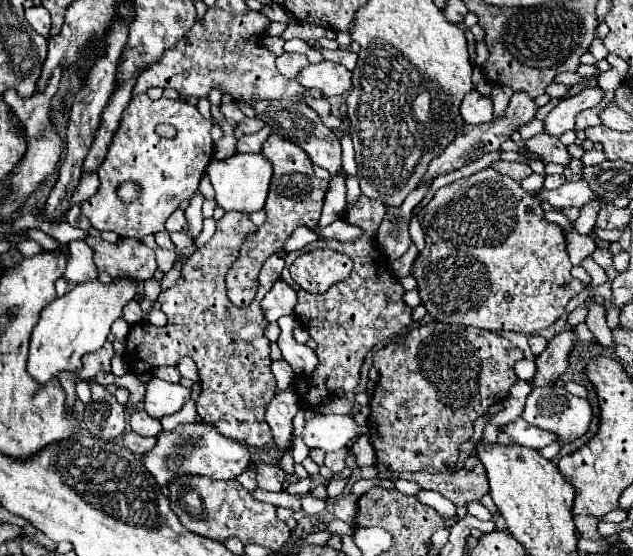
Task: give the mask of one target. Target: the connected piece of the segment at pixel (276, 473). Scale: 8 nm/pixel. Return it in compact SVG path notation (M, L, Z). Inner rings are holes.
M256 461L256 483L260 489L266 491L282 491L284 485L284 471L274 463Z

